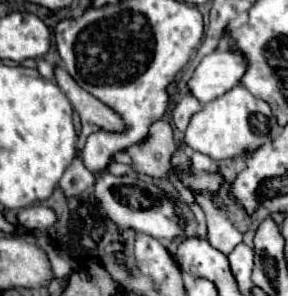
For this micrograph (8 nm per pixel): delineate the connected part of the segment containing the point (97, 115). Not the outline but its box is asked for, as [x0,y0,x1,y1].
[55,68,125,148]

